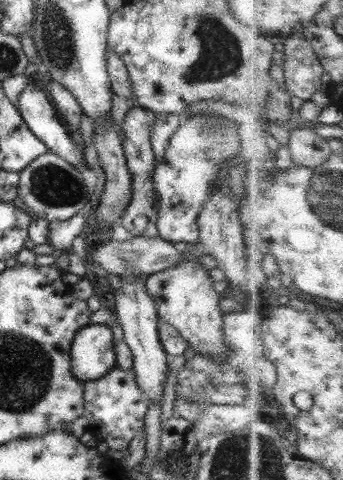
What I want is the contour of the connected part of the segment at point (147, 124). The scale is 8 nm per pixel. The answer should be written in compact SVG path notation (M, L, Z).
M139 108L127 110L123 120L121 120L121 139L122 151L126 160L128 171L132 174L132 190L129 204L124 209L123 215L119 219L121 226L131 236L144 236L145 238L155 238L158 236L156 229L155 199L153 199L153 190L151 175L154 170L154 156L150 147L149 133L151 126L155 123L157 114Z

